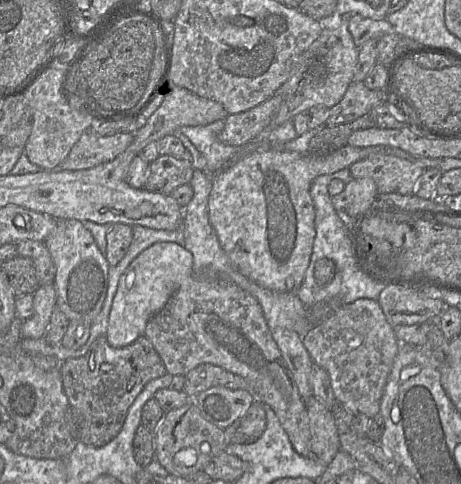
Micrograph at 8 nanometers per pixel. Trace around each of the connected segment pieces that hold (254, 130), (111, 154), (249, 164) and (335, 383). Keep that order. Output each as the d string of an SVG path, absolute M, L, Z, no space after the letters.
M274 94L259 105L238 114L228 115L219 139L226 145L240 146L254 140L268 127L272 116L279 110L282 97Z
M89 127L73 145L59 169L84 170L114 160L133 141L134 133L117 133L112 136L97 135Z
M345 145L326 156L311 156L293 151L268 149L251 152L228 168L212 175L212 188L208 198L209 222L233 267L243 276L274 292L296 293L309 266L315 239L315 210L310 195L312 181L324 174L332 174L371 154L393 155L407 159L424 170L438 168L441 159L414 157L404 150L386 146L353 147Z
M362 298L350 304L338 306L325 320L314 325L302 336L302 343L314 364L327 371L338 402L343 404L353 415L364 414L373 418L380 414L381 398L399 351L399 341L378 301Z

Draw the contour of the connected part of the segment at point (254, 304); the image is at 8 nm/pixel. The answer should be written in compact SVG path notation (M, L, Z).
M192 274L181 282L165 306L149 319L144 335L162 359L166 372L172 376L185 376L198 365L213 364L245 378L255 400L268 405L276 413L294 450L304 457L314 458L310 450L310 428L305 401L272 338L259 302L251 294L234 283L218 284Z

